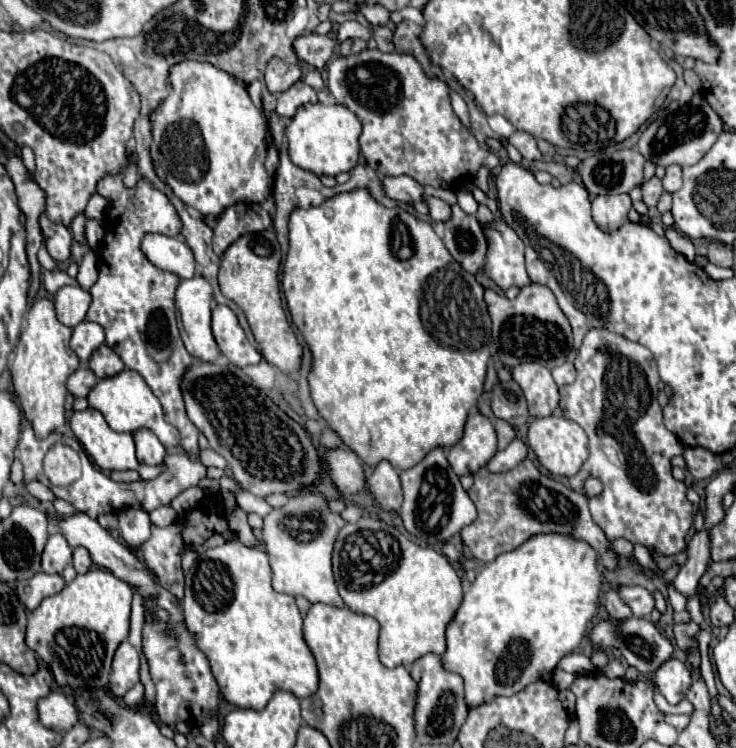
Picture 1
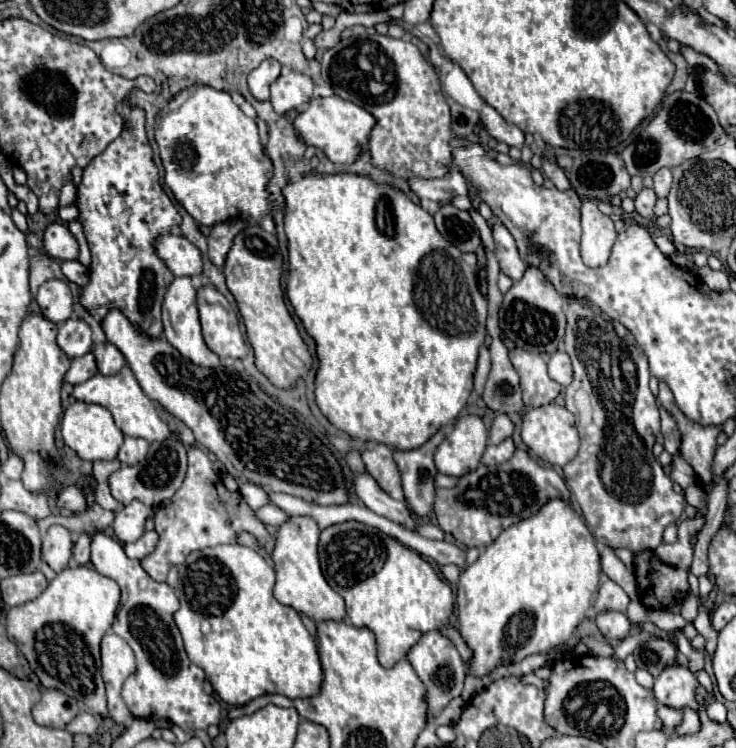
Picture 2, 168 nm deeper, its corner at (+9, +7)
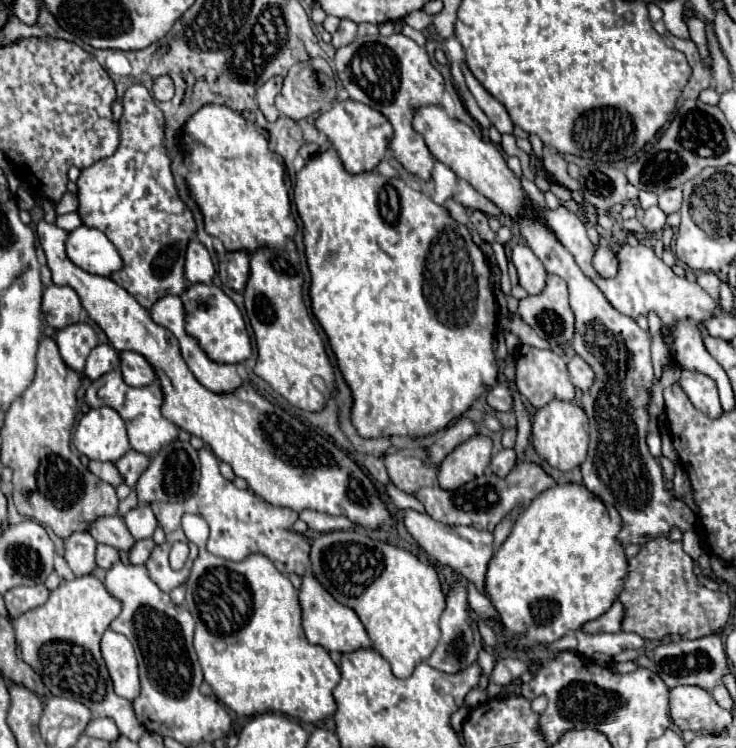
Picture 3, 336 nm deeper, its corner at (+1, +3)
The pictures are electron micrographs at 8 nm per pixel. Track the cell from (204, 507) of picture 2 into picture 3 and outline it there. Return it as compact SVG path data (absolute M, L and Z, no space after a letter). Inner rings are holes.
M204 447L204 449L198 451L198 455L200 455L200 463L202 463L202 477L200 477L198 493L194 497L190 497L188 501L182 501L182 503L154 501L150 505L158 523L166 531L166 541L162 545L158 545L152 551L150 559L146 561L148 573L154 579L154 583L164 593L170 593L174 587L186 583L188 573L192 569L192 563L198 557L198 547L184 537L184 531L180 527L180 519L182 519L184 513L196 513L196 515L204 517L204 521L210 525L210 537L208 537L206 547L212 555L218 555L218 557L224 557L224 559L230 559L230 561L242 561L244 557L248 557L252 553L260 553L260 555L268 557L280 573L284 573L284 575L290 575L290 573L304 575L310 569L310 561L308 561L310 543L304 535L294 533L294 529L292 529L294 521L298 519L298 513L292 511L292 509L286 509L286 507L270 505L268 501L258 499L256 495L252 495L252 491L248 491L248 489L246 491L236 489L232 481L228 481L220 475L218 459L214 457L214 453L210 449ZM176 541L188 543L188 547L190 547L190 557L180 571L174 571L168 565L168 551Z

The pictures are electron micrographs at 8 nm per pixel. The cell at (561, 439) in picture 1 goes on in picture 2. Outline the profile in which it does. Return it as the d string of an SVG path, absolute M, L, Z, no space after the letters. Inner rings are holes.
M556 403L550 405L542 405L536 409L528 409L524 419L522 419L522 441L524 445L544 463L552 465L552 467L564 467L568 461L572 461L578 453L580 447L580 439L578 439L578 431L574 425L574 415L566 409L560 407Z

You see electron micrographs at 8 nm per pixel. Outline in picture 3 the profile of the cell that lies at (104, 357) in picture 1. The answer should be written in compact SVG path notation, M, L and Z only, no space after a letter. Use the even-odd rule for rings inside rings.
M124 351L120 353L120 359L122 359L122 375L124 375L124 381L132 387L144 387L144 385L150 385L156 381L156 373L152 369L152 365L136 351Z

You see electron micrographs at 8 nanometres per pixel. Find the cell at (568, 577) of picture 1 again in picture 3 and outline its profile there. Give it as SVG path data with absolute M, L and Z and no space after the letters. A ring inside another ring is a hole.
M582 483L554 485L540 493L540 497L520 513L510 537L488 563L486 595L506 627L498 635L504 637L510 647L534 647L538 643L552 643L568 631L578 631L586 621L606 613L618 599L628 575L628 559L624 547L616 539L620 529L622 521L618 511L612 515L600 497Z

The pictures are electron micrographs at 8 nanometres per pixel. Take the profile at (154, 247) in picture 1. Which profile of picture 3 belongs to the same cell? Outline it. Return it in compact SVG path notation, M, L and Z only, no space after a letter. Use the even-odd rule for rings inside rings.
M192 239L186 251L186 279L190 283L212 283L214 265L210 253L200 245L198 239Z

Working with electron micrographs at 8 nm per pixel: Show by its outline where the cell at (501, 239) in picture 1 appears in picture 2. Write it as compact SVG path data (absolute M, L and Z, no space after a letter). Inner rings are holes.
M494 223L492 237L494 237L494 253L500 263L500 271L504 275L508 275L512 281L518 281L526 271L526 263L520 261L512 235L508 233L508 229L502 223Z

